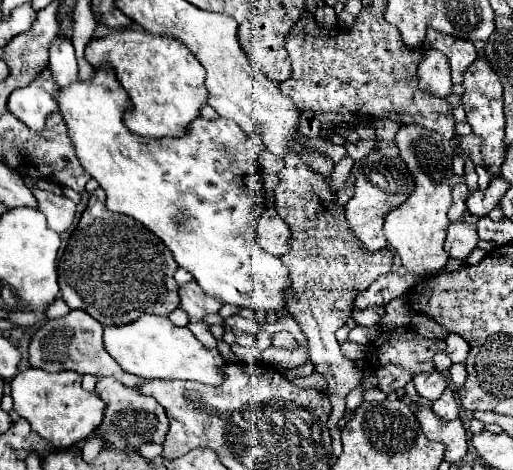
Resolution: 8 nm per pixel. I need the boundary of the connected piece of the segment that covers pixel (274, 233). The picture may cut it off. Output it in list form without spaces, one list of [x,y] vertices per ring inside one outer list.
[[[268,208],[262,212],[262,216],[256,220],[256,234],[258,234],[258,244],[276,256],[282,256],[288,252],[288,238],[290,238],[290,228],[282,218],[276,214],[274,208]]]

